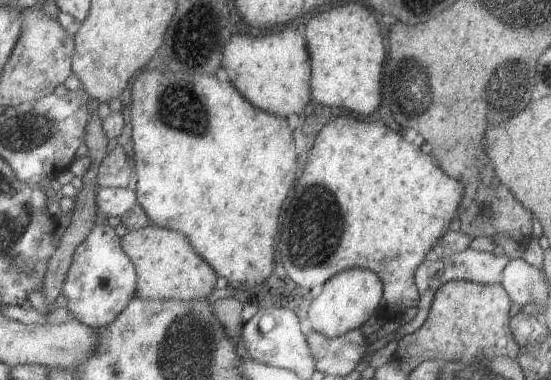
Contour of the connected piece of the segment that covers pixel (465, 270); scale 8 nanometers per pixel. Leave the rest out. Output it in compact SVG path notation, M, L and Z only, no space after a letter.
M467 247L465 250L457 252L457 254L451 254L451 256L443 256L443 258L435 258L433 261L426 260L421 262L419 268L415 270L415 286L417 286L419 292L419 304L416 306L416 314L410 321L402 323L393 332L392 336L403 337L406 334L415 332L423 324L423 321L427 318L433 295L441 284L453 279L463 279L481 284L500 284L501 272L503 272L503 268L505 268L509 259L510 257L508 256L507 258L507 254L506 256L501 255L501 258L499 258L493 253L475 252L475 250Z

